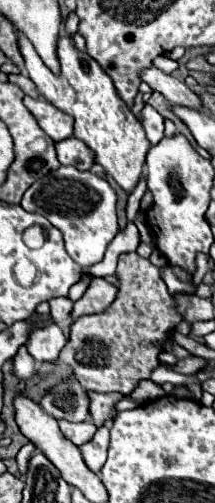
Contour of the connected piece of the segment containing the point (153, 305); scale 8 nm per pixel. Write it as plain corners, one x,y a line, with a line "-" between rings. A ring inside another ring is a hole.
137,252
119,256
117,278
119,294
115,302
105,312
81,316
73,322
71,338
63,346
59,360
77,374
85,390
121,392
129,396
159,366
161,346
171,338
183,316
177,312
177,304
169,296
159,268

